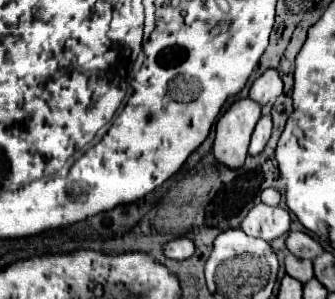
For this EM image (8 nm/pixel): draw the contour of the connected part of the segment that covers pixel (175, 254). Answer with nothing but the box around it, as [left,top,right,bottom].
[164,238,194,260]

